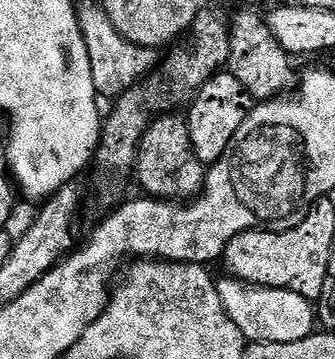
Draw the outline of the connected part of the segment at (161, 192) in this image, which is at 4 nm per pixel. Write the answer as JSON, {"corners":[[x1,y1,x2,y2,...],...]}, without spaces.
{"corners":[[163,113,150,120,148,129,142,134,142,140,138,146,138,160,134,162,133,174,138,175,138,183,143,187,147,196,167,201,190,201,202,194,206,185,207,164,196,157,192,149,192,133,189,122,181,119,178,113]]}

